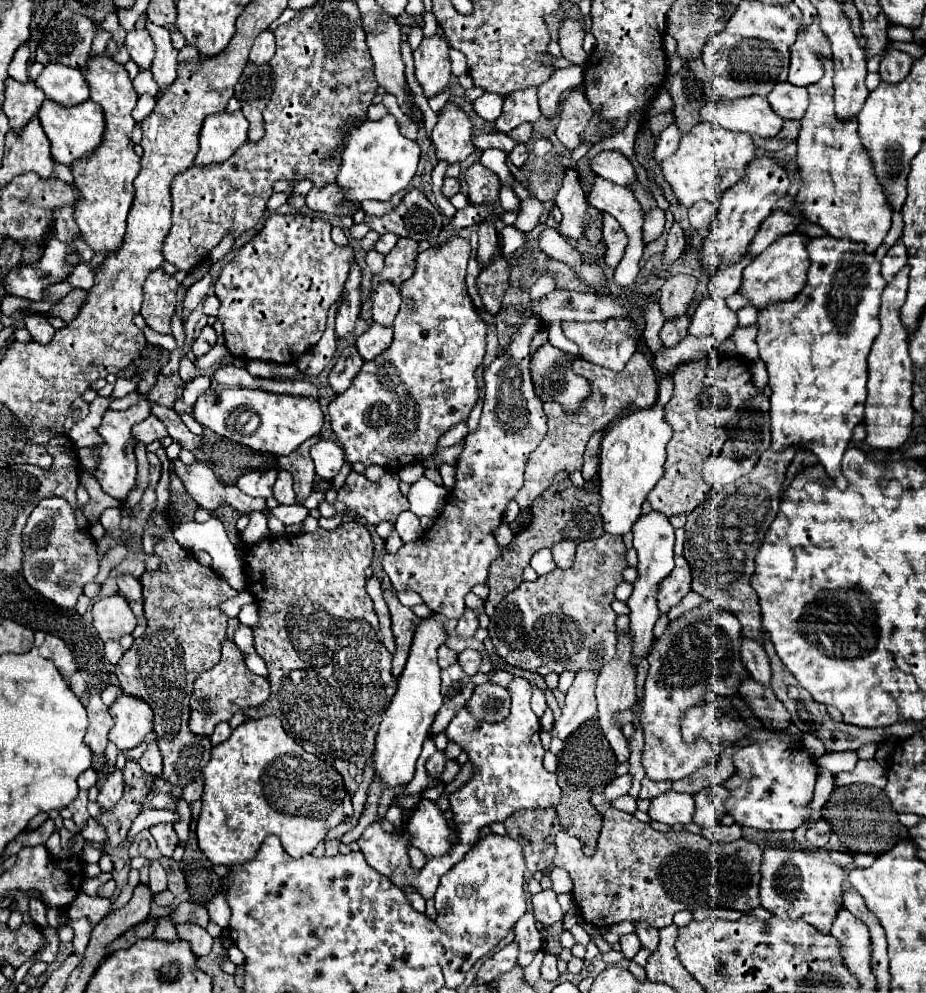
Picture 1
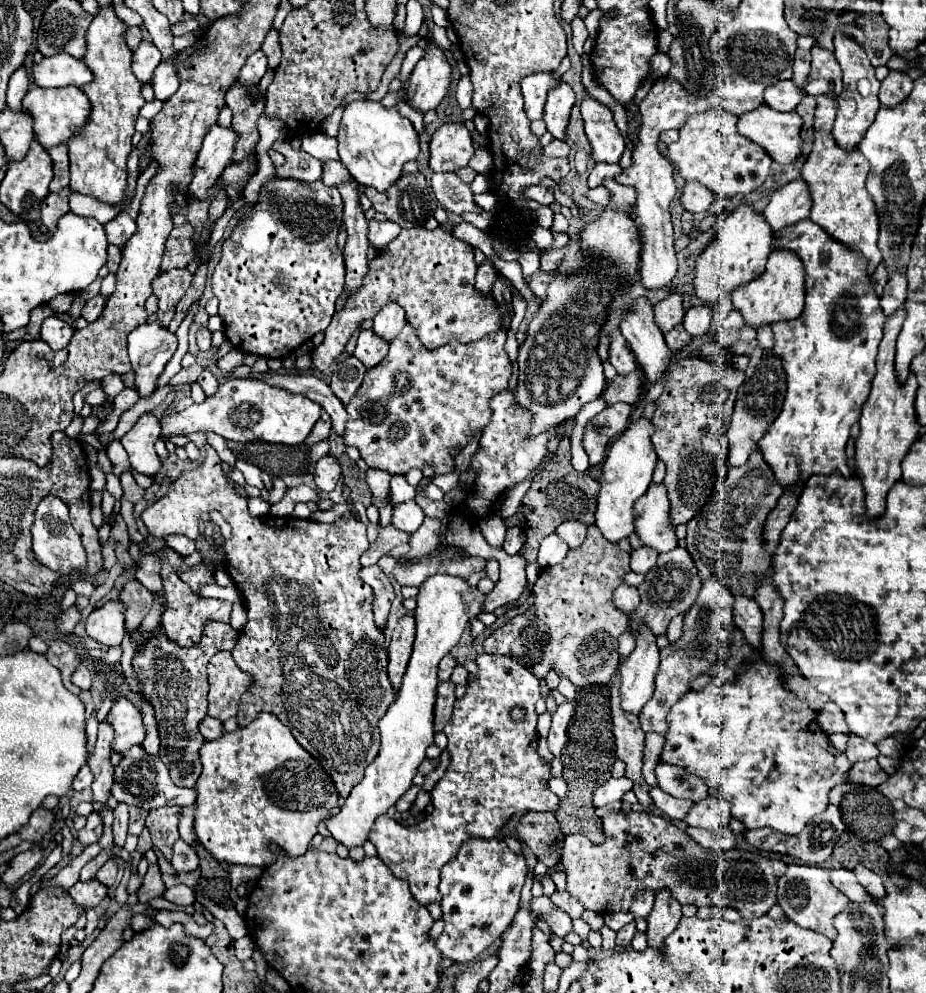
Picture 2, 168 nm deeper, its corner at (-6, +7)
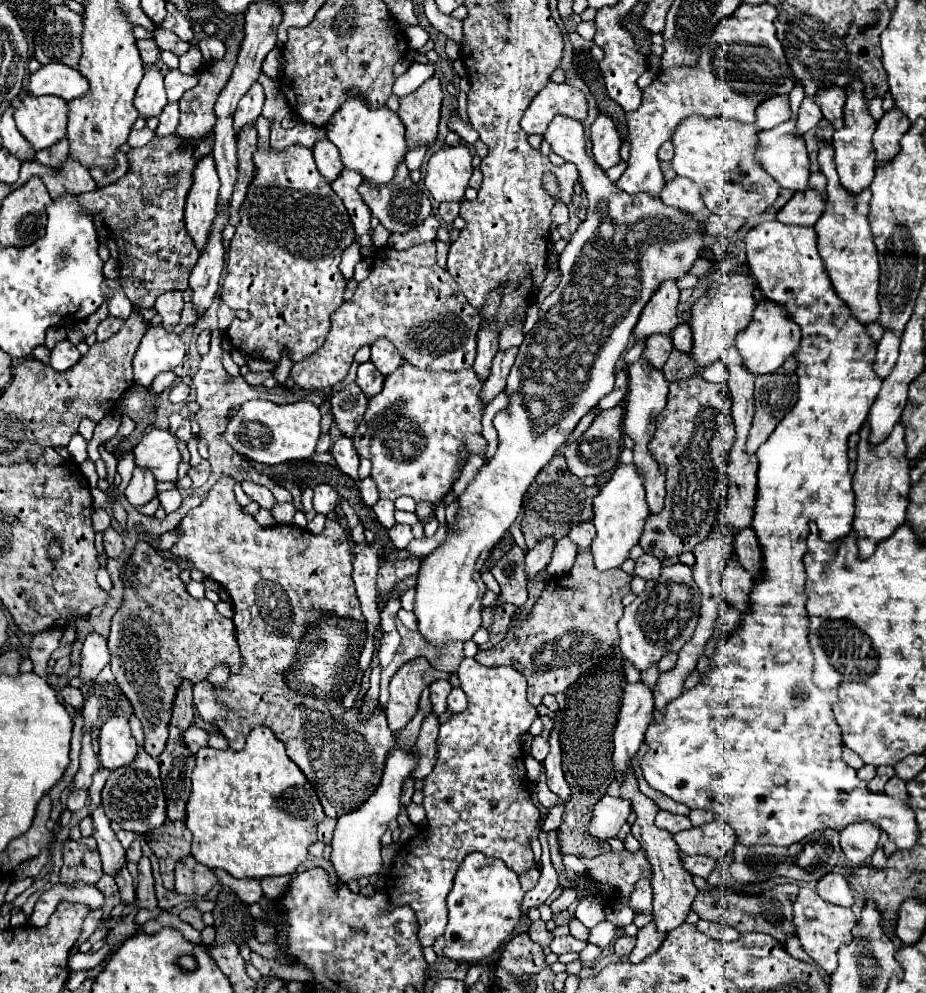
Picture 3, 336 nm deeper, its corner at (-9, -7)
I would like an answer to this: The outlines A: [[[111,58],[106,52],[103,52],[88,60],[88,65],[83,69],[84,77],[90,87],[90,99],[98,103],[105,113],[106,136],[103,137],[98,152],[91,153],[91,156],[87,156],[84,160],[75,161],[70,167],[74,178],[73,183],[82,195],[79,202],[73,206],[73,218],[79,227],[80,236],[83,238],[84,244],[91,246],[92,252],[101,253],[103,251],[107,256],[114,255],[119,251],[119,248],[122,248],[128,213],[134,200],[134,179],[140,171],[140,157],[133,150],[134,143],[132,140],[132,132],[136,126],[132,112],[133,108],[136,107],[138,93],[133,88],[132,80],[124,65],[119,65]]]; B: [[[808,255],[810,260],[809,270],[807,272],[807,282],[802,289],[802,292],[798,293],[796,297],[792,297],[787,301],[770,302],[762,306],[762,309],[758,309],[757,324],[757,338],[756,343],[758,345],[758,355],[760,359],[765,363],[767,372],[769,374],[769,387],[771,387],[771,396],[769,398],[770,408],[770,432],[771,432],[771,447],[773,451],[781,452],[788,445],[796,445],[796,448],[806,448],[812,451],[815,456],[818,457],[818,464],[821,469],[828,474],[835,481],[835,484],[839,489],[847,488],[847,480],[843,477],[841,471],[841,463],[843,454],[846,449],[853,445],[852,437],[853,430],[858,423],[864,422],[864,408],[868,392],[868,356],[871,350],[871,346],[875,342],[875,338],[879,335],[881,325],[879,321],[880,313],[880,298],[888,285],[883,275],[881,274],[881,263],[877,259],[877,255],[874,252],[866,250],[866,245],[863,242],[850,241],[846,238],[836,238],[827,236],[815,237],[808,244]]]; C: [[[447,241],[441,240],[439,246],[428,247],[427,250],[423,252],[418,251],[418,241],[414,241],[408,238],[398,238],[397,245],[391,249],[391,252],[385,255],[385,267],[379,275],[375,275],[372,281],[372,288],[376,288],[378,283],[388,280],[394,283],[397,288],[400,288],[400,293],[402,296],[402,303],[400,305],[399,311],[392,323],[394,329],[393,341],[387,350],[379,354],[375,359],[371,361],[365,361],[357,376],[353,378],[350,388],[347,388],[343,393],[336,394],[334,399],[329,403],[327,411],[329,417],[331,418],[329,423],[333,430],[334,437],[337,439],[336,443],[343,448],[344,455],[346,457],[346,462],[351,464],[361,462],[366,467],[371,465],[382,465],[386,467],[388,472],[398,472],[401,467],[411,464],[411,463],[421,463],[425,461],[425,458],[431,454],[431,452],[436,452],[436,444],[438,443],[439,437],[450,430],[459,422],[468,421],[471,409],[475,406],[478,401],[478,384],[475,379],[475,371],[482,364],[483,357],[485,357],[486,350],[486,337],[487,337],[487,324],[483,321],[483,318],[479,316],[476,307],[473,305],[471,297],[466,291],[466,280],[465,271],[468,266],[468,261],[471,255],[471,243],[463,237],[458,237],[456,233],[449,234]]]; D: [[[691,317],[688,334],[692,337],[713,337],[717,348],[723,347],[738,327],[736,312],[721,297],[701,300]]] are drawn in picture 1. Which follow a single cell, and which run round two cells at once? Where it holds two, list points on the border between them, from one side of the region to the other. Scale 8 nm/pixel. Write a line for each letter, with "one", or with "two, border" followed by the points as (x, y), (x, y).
A: one
B: one
C: two, border (420, 252), (415, 258), (414, 270), (400, 287)
D: one

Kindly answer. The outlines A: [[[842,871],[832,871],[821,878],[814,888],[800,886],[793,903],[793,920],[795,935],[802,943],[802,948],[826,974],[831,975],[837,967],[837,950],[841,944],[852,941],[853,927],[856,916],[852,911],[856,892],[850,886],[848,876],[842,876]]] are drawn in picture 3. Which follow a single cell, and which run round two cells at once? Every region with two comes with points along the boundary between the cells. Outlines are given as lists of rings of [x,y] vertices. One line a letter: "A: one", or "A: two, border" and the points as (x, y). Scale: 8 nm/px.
A: two, border (814, 888), (822, 898), (831, 903), (849, 908)

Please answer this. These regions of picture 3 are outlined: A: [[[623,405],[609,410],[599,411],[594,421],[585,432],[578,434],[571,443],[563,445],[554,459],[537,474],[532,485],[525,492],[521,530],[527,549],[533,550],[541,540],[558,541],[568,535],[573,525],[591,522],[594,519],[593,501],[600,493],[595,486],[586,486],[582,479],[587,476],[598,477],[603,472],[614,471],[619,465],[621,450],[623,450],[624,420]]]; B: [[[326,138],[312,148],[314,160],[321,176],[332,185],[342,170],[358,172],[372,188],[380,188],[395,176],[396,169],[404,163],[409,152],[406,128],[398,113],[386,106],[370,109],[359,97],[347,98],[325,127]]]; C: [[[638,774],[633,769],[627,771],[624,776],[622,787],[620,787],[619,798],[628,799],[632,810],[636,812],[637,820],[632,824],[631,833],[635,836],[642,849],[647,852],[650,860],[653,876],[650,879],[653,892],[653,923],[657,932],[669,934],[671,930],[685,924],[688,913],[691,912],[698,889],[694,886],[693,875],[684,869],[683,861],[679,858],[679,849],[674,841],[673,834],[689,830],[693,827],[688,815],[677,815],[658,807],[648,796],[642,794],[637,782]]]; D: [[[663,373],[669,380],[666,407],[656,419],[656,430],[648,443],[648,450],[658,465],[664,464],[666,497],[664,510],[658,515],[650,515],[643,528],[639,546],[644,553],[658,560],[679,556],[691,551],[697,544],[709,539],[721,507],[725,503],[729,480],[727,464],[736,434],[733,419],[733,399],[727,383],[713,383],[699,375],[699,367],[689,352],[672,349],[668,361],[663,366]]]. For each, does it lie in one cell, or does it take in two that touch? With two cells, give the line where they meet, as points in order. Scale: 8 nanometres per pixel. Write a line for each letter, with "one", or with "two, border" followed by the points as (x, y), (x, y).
A: two, border (560, 451), (567, 464), (567, 469), (581, 479)
B: two, border (327, 137), (337, 149), (339, 159), (344, 168)
C: two, border (661, 809), (656, 814), (654, 822), (658, 827), (667, 830), (672, 835)
D: two, border (698, 373), (696, 372), (687, 377), (669, 382)

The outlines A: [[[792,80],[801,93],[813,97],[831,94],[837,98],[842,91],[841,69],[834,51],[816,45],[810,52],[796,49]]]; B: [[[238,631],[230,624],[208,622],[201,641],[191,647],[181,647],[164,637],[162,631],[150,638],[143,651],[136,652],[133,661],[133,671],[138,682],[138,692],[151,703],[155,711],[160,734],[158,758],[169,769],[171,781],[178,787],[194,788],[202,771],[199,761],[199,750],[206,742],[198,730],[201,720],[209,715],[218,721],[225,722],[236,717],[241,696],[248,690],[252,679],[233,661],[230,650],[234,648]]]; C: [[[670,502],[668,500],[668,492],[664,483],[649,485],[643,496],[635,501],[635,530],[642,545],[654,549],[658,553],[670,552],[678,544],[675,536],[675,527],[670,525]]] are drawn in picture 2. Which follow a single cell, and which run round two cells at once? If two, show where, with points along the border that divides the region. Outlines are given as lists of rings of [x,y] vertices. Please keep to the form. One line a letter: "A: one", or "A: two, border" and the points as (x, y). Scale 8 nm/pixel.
A: two, border (810, 52), (810, 70), (807, 76), (807, 84), (804, 87), (805, 92)
B: two, border (229, 651), (219, 651), (208, 661), (206, 666), (208, 714)
C: one

